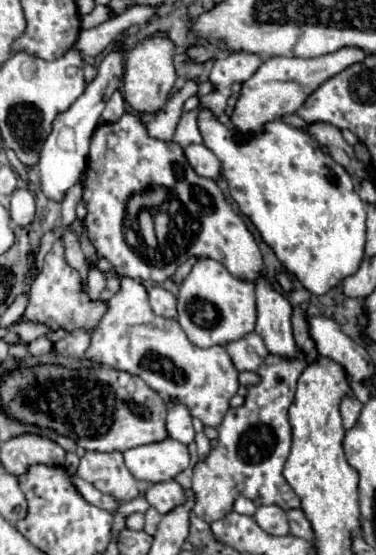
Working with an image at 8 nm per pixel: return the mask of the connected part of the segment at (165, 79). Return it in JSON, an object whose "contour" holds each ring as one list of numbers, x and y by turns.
{"contour":[[162,33,152,35,144,43,136,45,132,51,128,51,126,61,124,61,126,73,124,73,122,95,124,95,124,99,132,111,136,111,136,113,158,113,158,111,162,111,162,107,166,105,166,101,170,97,174,79,176,79,176,71,172,65,174,51,176,51,174,45]]}

